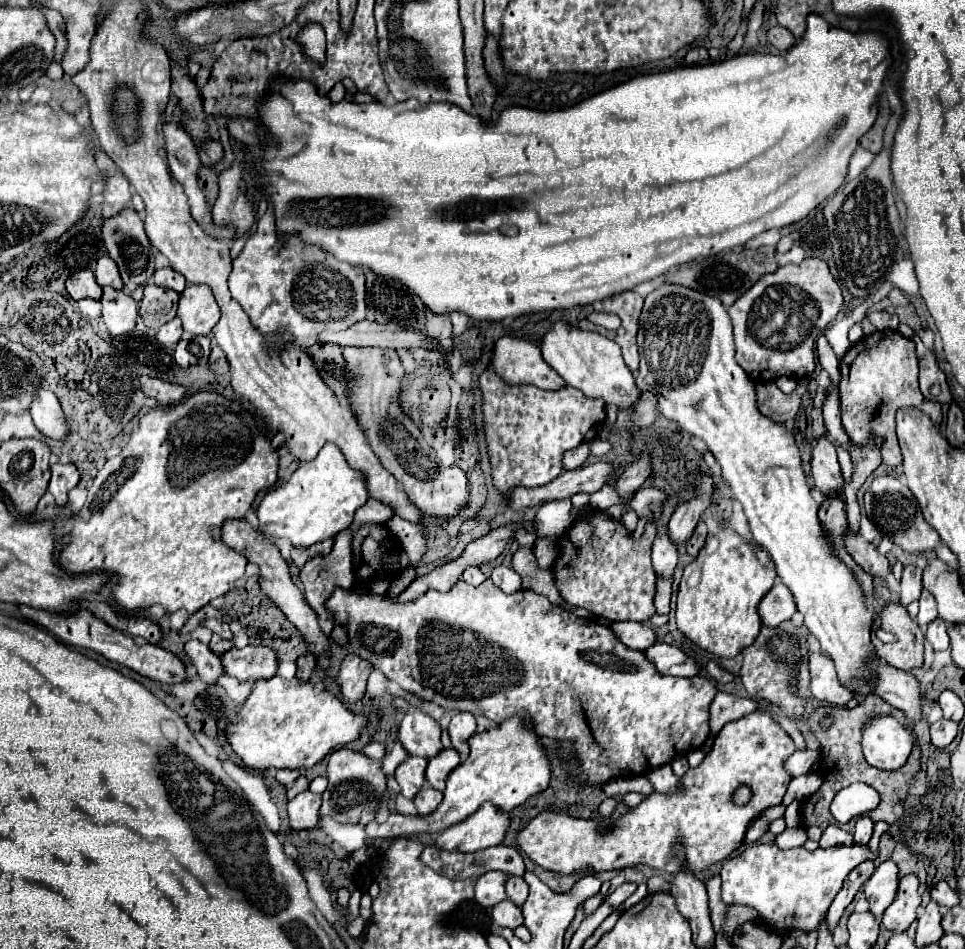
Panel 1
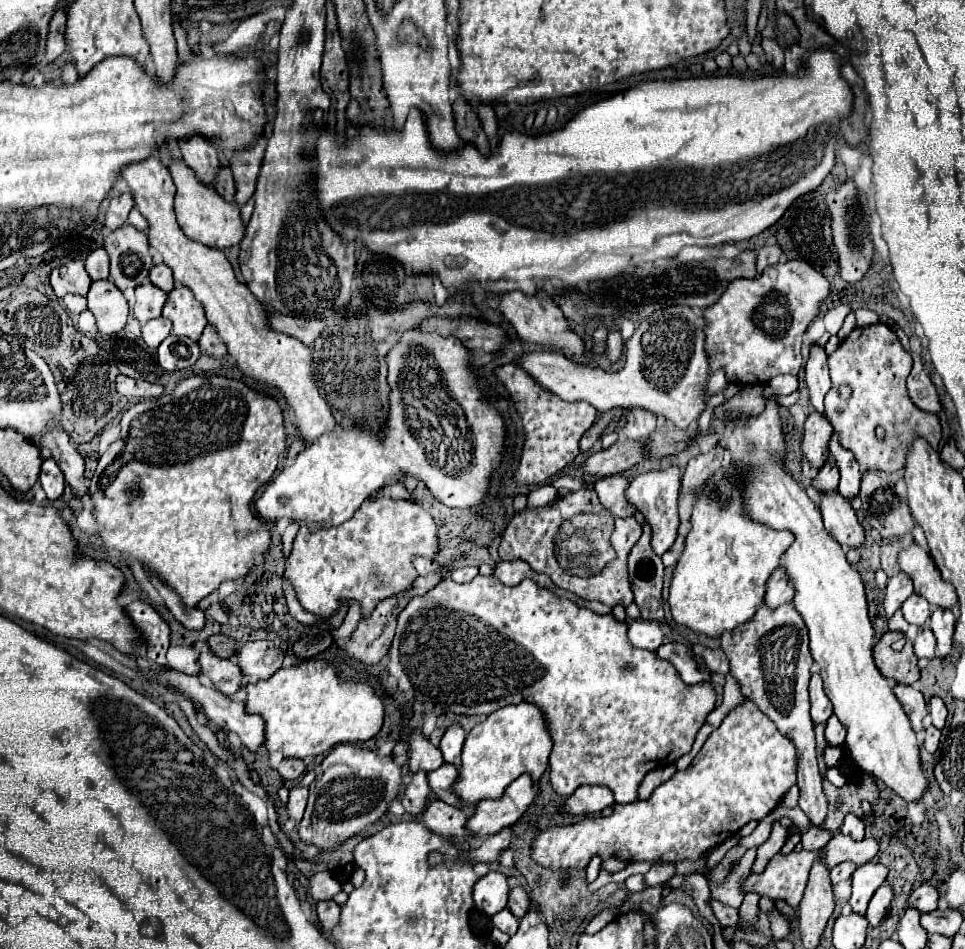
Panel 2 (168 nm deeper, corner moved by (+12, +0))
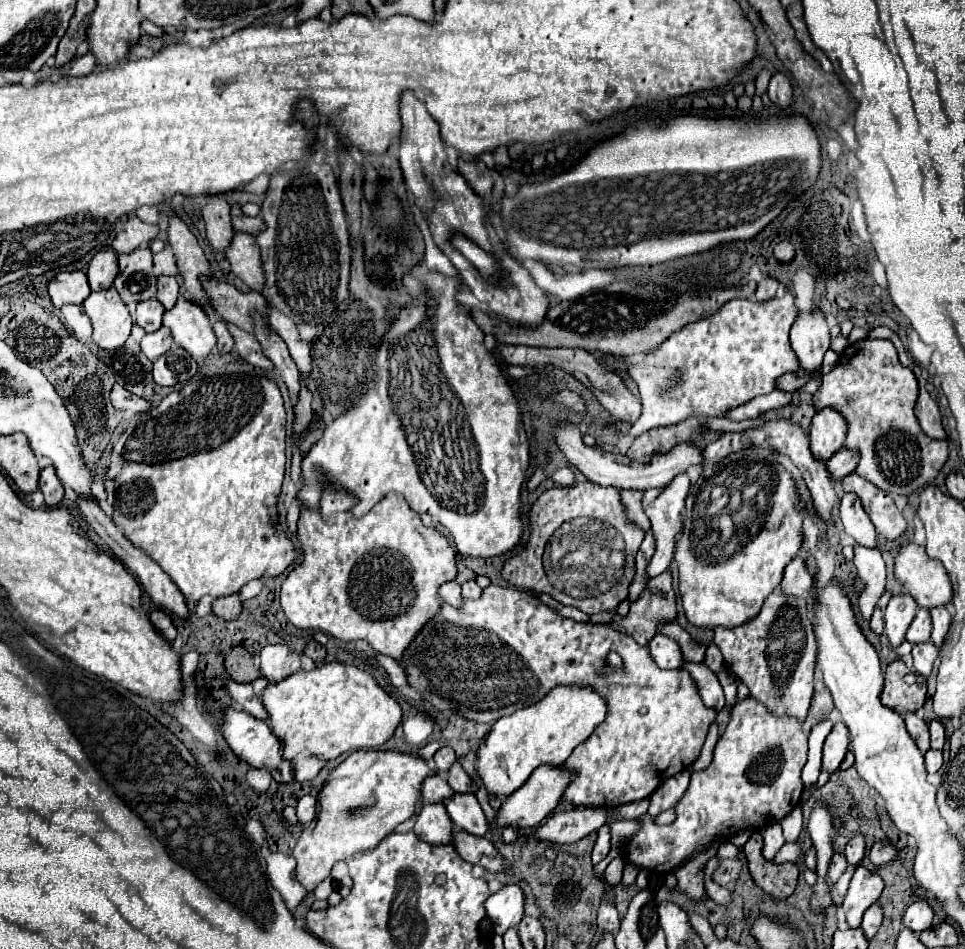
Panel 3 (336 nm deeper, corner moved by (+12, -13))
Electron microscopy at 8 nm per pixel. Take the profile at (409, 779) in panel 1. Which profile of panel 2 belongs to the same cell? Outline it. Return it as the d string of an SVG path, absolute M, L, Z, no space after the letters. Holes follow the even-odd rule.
M424 770L414 772L410 784L406 784L404 792L400 794L400 802L404 804L406 812L414 814L414 816L422 814L422 810L430 798L432 798L432 794L430 794L430 788L426 786L426 772Z

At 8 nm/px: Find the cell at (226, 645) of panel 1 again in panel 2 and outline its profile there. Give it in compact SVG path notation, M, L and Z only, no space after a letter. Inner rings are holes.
M214 634L208 638L208 646L212 650L212 654L220 656L220 658L232 658L234 650L236 650L236 642L230 636L224 634Z

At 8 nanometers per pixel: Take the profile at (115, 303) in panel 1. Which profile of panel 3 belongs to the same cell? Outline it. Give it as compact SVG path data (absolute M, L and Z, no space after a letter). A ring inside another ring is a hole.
M114 287L90 293L82 307L92 321L92 339L100 349L118 349L124 345L132 329L132 319Z

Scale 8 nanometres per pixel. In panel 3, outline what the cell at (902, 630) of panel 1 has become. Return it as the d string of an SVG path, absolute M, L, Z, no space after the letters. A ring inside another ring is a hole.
M894 661L886 669L882 703L900 715L918 711L926 701L926 679L918 675L918 681L914 685L908 685L904 681L908 673L910 669L904 665L904 661Z

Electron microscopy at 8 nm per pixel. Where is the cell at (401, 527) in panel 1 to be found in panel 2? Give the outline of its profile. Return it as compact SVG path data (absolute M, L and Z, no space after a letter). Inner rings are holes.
M414 556L412 558L412 566L416 568L418 574L430 574L430 572L440 568L440 564L436 564L436 562L432 562L432 560L424 558L424 556Z

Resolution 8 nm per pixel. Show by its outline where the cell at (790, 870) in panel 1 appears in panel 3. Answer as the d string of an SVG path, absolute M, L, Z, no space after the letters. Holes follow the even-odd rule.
M874 843L872 849L870 849L870 853L868 853L870 861L876 867L878 865L884 865L884 863L888 863L892 859L896 859L896 855L898 855L898 849L892 843Z

